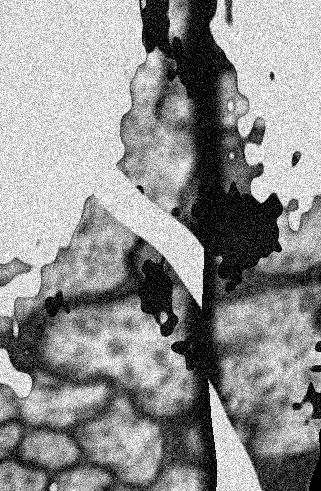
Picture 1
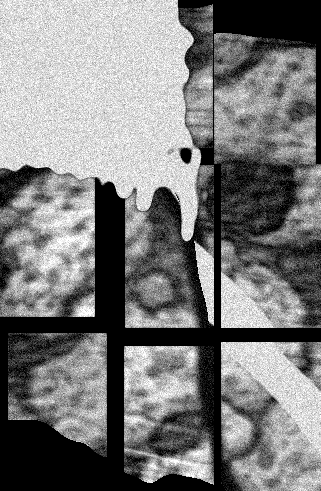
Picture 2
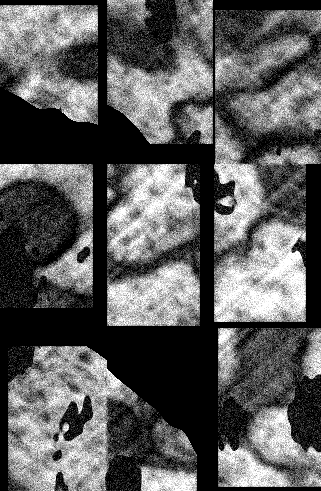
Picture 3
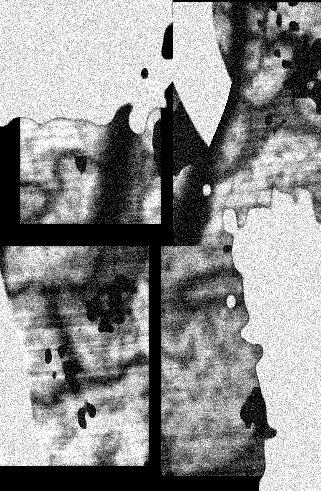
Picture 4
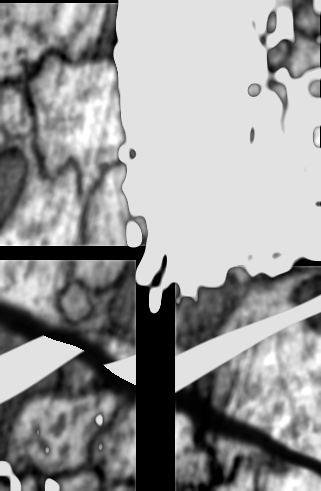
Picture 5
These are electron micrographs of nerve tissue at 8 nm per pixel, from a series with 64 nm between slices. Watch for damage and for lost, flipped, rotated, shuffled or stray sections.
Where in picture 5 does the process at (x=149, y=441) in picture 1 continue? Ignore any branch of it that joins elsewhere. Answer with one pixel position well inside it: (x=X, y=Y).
(x=129, y=448)

